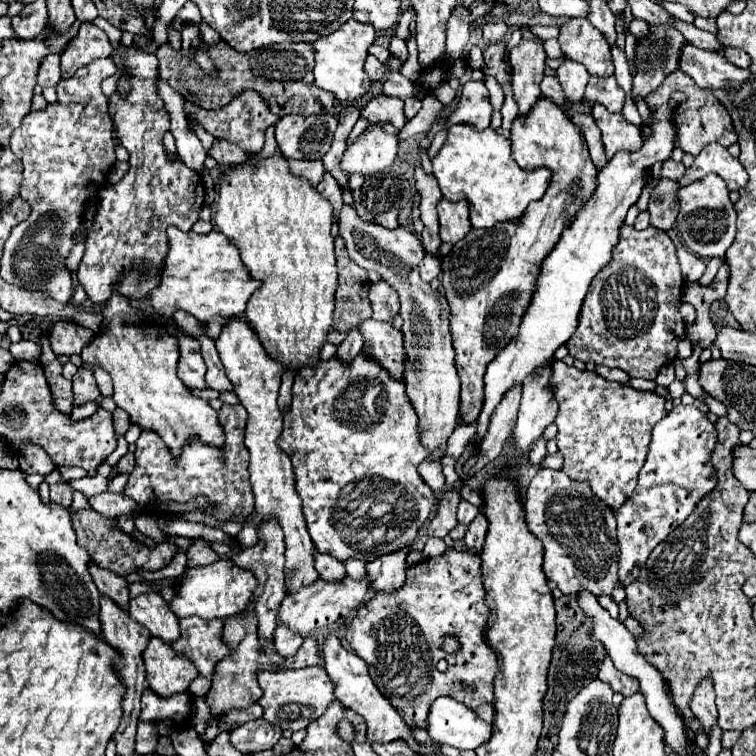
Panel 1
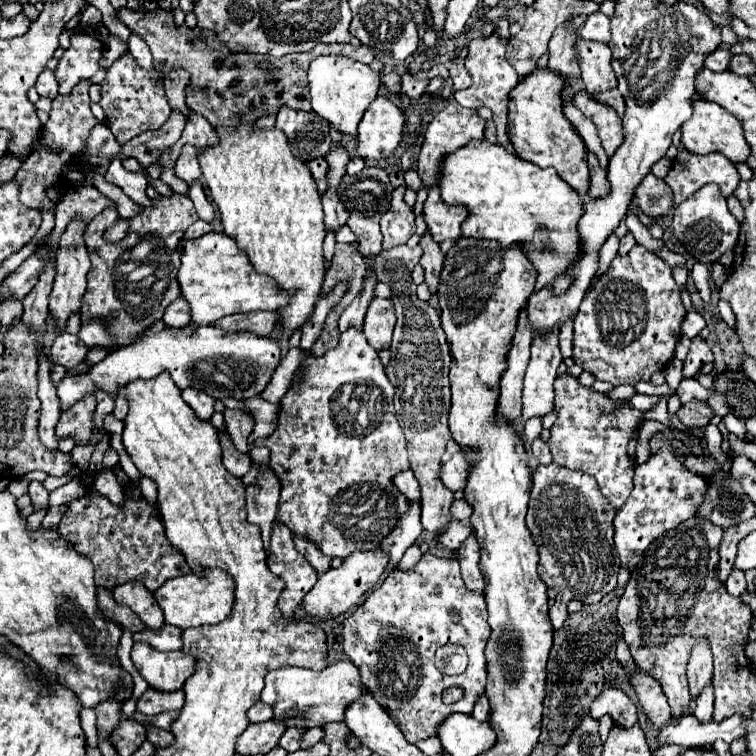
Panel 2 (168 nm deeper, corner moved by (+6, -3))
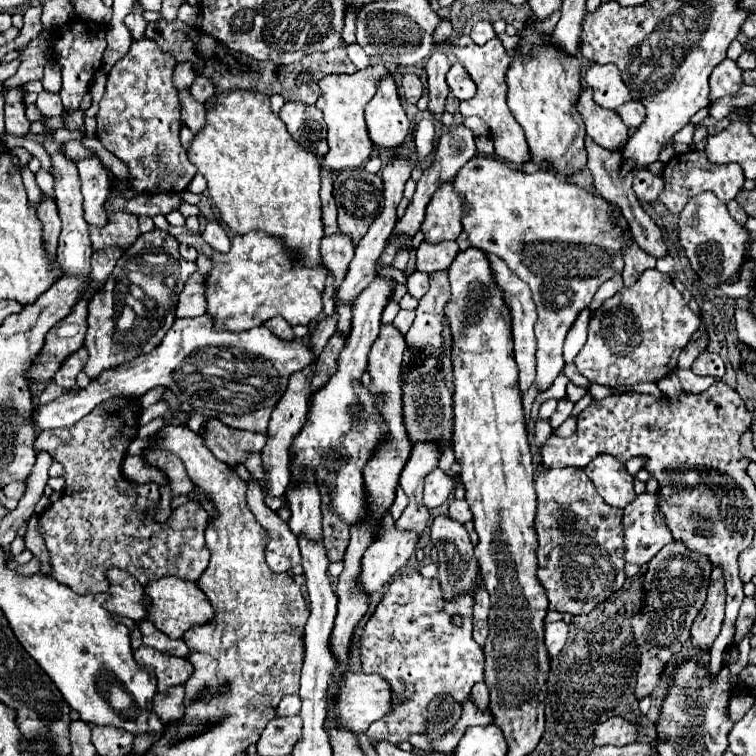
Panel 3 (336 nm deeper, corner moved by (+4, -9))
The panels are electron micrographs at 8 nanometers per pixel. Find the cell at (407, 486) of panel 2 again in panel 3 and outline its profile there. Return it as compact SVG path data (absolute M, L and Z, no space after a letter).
M399 486L399 490L395 492L395 500L393 500L393 504L391 504L391 514L393 514L395 520L401 516L401 512L405 510L405 506L407 506L407 496L405 496L405 492L403 492L401 486Z

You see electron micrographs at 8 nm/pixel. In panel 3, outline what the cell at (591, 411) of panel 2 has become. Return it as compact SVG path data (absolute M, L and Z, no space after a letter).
M599 454L593 464L583 470L593 480L599 496L613 508L625 508L637 496L633 490L633 476L623 462L611 454Z

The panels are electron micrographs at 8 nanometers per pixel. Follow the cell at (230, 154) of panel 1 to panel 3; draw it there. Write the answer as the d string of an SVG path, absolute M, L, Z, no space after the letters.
M189 90L179 92L181 98L181 118L187 124L187 128L191 128L191 132L199 134L205 128L205 106L195 102L189 94Z

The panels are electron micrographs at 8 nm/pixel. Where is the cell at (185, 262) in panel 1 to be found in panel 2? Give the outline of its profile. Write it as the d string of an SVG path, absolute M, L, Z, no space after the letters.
M209 232L199 240L189 240L183 248L179 268L181 294L191 306L191 320L203 326L215 324L223 316L251 310L281 310L289 304L293 292L281 292L271 276L255 272L253 264L241 252L237 242L223 232Z

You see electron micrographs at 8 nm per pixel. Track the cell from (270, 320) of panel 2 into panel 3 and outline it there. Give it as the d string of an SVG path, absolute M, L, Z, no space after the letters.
M275 316L275 318L267 320L263 326L265 326L265 328L269 328L269 330L271 330L277 338L281 338L281 340L295 340L293 330L291 330L291 326L287 324L287 320L285 320L285 318Z

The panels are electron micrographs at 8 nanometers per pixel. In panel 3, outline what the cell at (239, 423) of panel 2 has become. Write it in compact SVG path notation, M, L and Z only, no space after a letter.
M253 476L247 482L247 504L269 536L265 546L267 566L273 572L289 572L295 566L299 566L301 564L299 540L295 538L295 534L291 534L291 530L287 530L287 524L271 508L267 508L261 484Z

